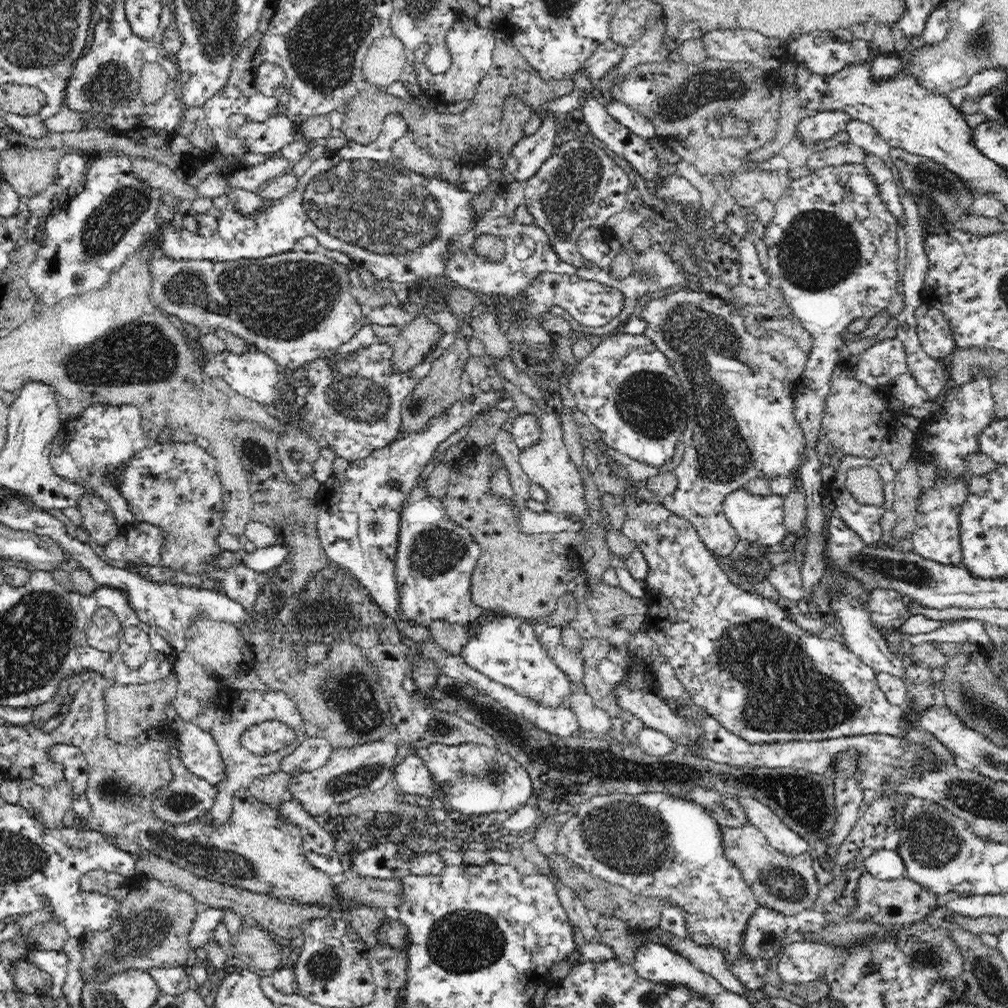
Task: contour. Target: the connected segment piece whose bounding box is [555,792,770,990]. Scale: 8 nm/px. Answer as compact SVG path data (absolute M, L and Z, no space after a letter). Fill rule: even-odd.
M646 792L646 794L628 795L623 793L608 794L596 796L588 801L577 801L575 806L575 815L557 832L555 852L564 854L573 863L579 864L586 872L592 873L596 877L606 878L608 882L620 884L628 888L637 896L640 895L647 900L663 902L668 907L674 907L682 911L684 925L686 925L686 936L694 941L696 945L702 948L716 948L726 963L726 969L738 979L746 988L756 989L763 986L770 978L768 974L768 960L770 958L750 958L745 952L745 934L751 914L758 910L760 904L753 896L750 887L744 882L742 873L734 867L726 857L724 857L724 847L722 844L722 834L720 826L707 814L706 809L698 804L688 802L682 797L666 796L662 792Z

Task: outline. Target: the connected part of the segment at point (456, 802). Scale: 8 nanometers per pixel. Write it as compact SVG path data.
M436 743L417 749L416 755L432 769L432 775L444 789L443 799L440 799L440 795L434 797L444 803L445 810L453 808L467 816L488 815L490 812L524 807L534 794L534 782L514 757L484 745Z

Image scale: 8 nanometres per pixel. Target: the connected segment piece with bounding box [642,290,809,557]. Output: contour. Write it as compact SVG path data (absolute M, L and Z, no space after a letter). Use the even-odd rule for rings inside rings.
M676 291L674 294L649 302L647 307L642 311L642 316L646 317L646 321L650 323L645 336L654 341L660 352L665 353L669 357L672 366L682 381L688 405L687 426L682 434L683 442L686 445L685 453L681 458L681 462L676 465L674 470L679 480L678 490L674 494L662 497L662 504L676 514L676 516L688 519L698 533L700 540L704 543L704 547L710 552L718 556L729 556L739 540L736 536L736 531L734 531L732 525L730 525L728 519L724 516L722 510L724 499L730 493L750 489L750 482L754 479L770 481L774 480L774 478L780 478L780 476L782 478L794 478L796 480L795 486L797 487L801 464L806 453L807 440L805 439L803 428L800 426L800 422L794 413L794 395L787 389L787 385L790 381L795 383L804 372L806 363L809 360L809 354L803 352L792 338L783 336L774 330L767 330L764 337L751 336L748 330L746 330L746 317L744 317L744 312L742 312L741 308L738 308L735 304L724 302L722 298L716 295L710 295L705 292Z

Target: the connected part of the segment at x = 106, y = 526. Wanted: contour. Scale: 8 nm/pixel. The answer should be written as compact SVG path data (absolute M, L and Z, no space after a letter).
M85 491L78 496L77 507L82 516L82 527L91 544L96 543L96 546L104 548L117 537L119 528L104 500Z

